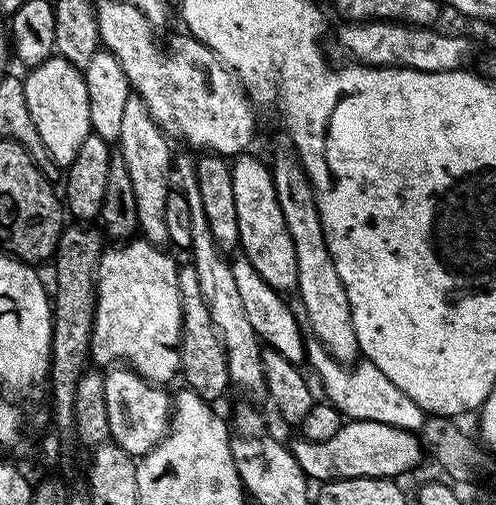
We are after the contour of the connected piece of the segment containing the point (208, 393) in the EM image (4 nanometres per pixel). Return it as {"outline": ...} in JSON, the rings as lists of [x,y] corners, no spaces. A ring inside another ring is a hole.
{"outline":[[[192,264],[178,268],[179,293],[182,303],[182,327],[180,345],[180,374],[191,391],[198,393],[203,400],[215,403],[221,398],[231,382],[228,375],[228,361],[225,347],[210,317],[210,309],[201,293],[198,274]]]}

